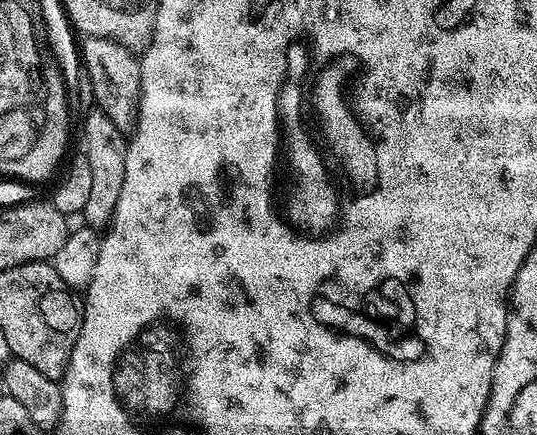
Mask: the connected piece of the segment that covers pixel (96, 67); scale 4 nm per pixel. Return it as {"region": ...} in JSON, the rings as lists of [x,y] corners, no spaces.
{"region":[[[84,37],[79,51],[86,77],[87,74],[89,76],[96,107],[106,113],[121,132],[125,134],[132,131],[136,125],[137,100],[141,93],[141,66],[138,57],[113,39],[103,37]]]}

